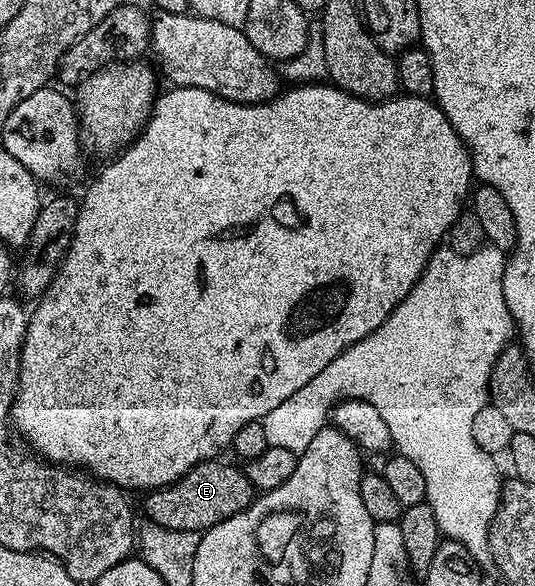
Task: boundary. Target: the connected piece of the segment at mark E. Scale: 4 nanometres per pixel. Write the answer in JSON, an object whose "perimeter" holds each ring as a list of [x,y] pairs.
{"perimeter":[[[223,459],[202,461],[191,468],[173,485],[152,489],[146,494],[146,520],[179,532],[200,532],[212,529],[217,523],[245,511],[257,496],[257,490],[246,472],[235,465],[226,465]]]}

